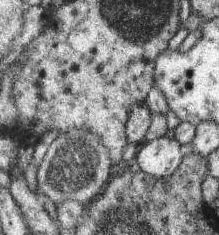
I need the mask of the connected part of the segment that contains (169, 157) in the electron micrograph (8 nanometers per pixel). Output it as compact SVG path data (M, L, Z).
M161 135L139 146L136 159L140 167L150 175L165 178L176 174L185 153L186 150L179 144L179 140Z

